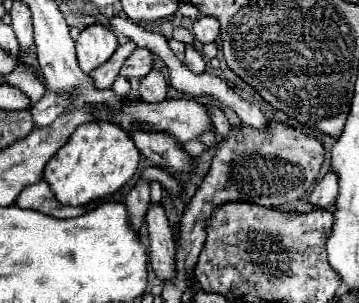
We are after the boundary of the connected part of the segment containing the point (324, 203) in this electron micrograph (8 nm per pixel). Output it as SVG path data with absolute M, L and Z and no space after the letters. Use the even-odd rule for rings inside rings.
M329 169L327 175L315 185L315 189L307 197L307 201L315 207L329 207L335 203L337 195L339 195L339 179L337 179L335 171Z

